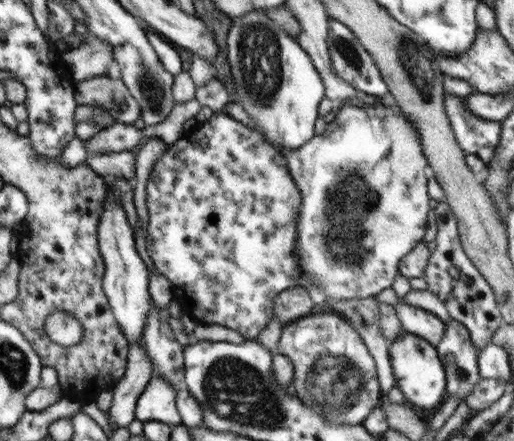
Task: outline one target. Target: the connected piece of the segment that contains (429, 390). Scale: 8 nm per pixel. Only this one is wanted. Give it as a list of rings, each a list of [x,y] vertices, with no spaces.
[[[403,332],[390,341],[389,355],[396,386],[406,397],[406,401],[433,410],[447,397],[446,373],[438,351],[426,339],[412,333]]]

